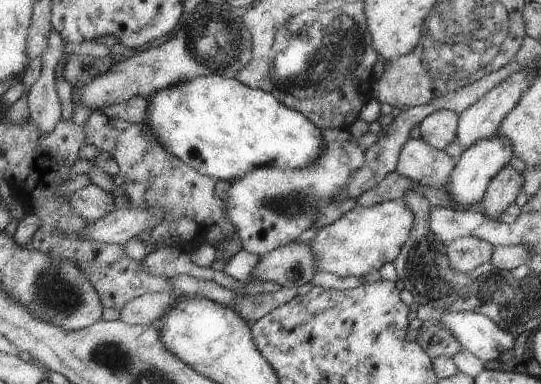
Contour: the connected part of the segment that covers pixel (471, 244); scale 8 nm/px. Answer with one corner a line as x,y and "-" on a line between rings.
471,236
462,237
444,246
449,269
469,274
482,263
487,263
493,246
489,242

